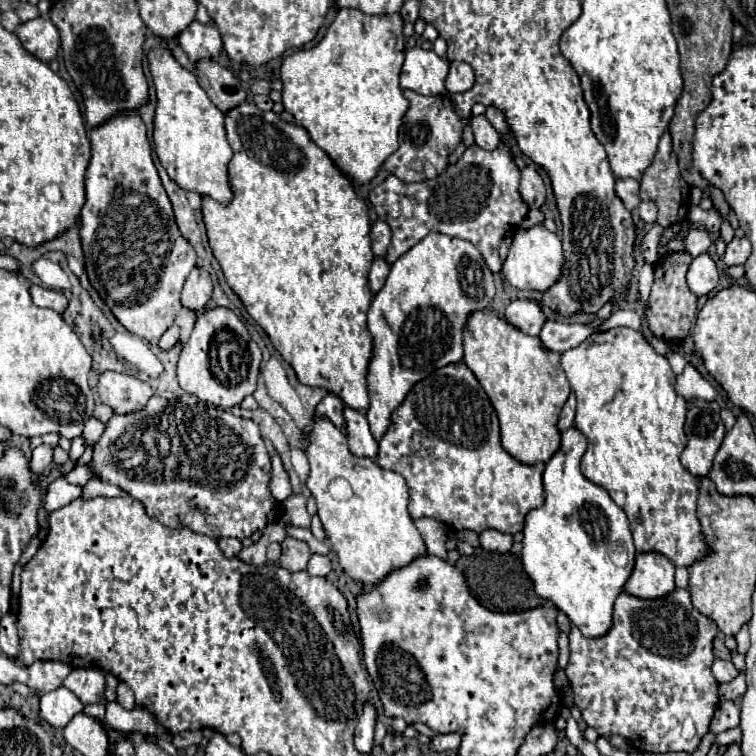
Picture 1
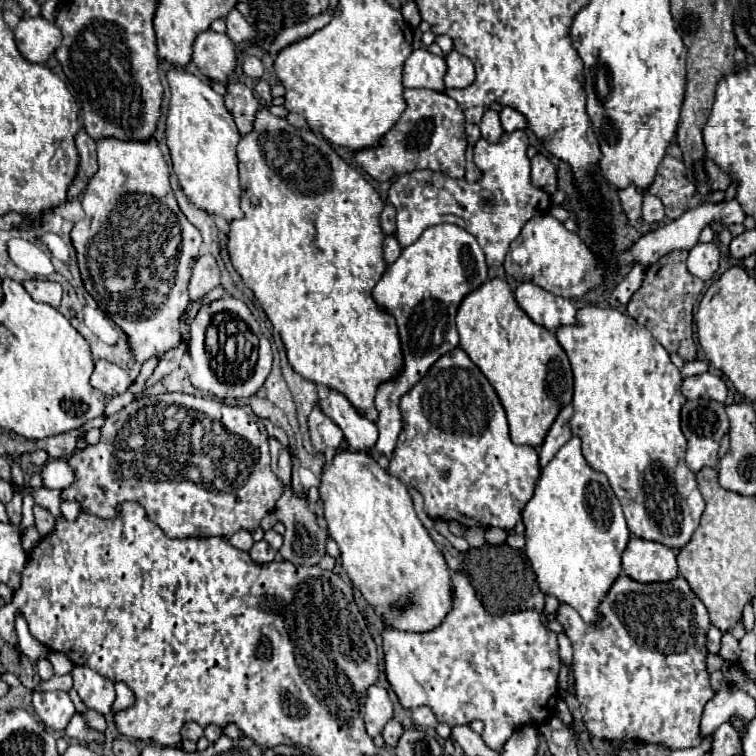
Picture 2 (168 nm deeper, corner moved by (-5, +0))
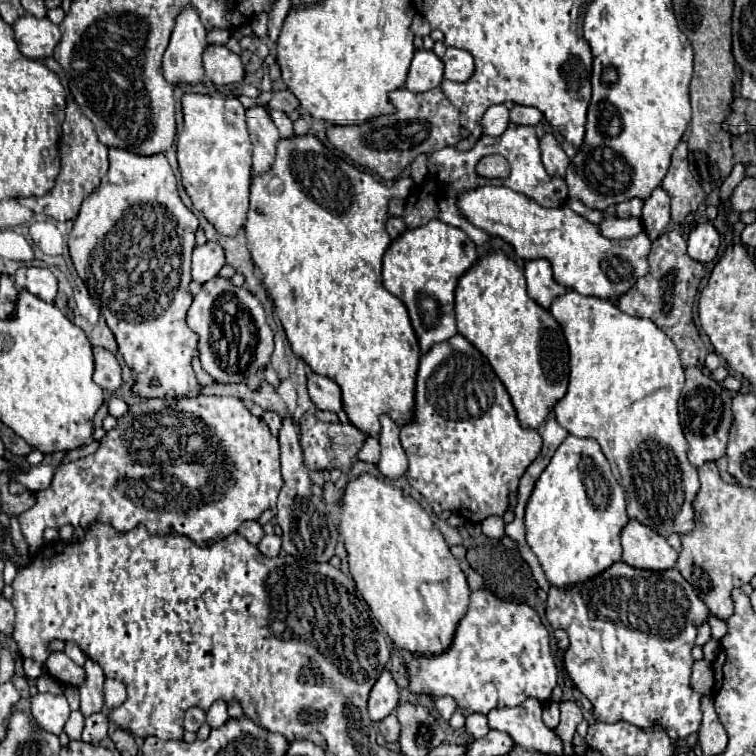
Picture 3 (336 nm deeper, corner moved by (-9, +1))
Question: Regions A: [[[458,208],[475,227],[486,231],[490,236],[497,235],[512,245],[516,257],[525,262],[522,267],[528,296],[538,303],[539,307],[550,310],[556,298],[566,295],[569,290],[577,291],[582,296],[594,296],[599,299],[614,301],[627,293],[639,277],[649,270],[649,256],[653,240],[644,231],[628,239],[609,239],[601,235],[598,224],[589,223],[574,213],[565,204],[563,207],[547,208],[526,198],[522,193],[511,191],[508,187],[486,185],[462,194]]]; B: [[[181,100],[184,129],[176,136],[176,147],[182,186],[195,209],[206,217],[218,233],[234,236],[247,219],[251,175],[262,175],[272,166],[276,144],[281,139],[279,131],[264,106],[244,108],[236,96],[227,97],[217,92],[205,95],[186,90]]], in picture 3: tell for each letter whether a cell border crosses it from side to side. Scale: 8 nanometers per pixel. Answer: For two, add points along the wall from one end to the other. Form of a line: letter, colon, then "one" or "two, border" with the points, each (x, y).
A: two, border (525, 262), (527, 260), (543, 258), (551, 267), (553, 279), (569, 289)
B: two, border (245, 108), (246, 128), (252, 147), (251, 171), (253, 173)

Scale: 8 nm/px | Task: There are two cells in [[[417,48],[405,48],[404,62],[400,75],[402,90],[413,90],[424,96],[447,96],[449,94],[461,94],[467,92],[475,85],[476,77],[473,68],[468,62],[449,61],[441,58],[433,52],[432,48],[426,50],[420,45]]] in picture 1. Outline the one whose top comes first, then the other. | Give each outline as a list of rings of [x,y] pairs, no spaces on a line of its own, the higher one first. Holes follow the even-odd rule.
[[[416,47],[405,48],[401,89],[413,90],[424,96],[447,96],[445,79],[449,74],[450,61],[437,56],[432,48]]]
[[[450,61],[449,74],[445,79],[447,95],[467,92],[475,81],[475,72],[468,62]]]

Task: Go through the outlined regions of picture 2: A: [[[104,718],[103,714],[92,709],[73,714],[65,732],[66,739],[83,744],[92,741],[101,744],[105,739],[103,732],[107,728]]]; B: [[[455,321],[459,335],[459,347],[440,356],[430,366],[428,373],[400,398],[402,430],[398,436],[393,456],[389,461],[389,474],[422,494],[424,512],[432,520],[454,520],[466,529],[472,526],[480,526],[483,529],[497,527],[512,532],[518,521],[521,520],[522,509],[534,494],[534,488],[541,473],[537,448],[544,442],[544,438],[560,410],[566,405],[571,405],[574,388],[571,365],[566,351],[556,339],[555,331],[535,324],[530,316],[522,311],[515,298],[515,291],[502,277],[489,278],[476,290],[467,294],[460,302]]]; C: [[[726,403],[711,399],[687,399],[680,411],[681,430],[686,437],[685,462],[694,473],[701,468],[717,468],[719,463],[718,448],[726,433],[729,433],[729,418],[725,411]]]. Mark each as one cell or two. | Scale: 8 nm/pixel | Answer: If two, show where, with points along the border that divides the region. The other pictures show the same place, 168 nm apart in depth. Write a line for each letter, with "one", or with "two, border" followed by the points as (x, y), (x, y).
A: two, border (81, 714), (81, 717), (89, 727), (102, 733)
B: two, border (458, 347), (483, 373), (497, 394), (505, 412), (510, 438), (515, 443), (536, 449)
C: one

